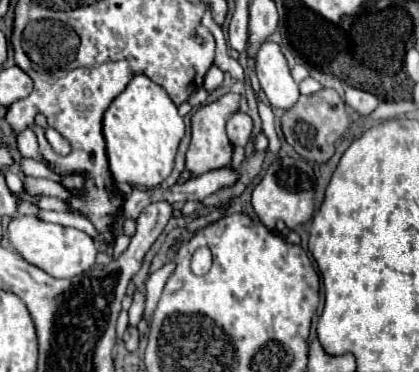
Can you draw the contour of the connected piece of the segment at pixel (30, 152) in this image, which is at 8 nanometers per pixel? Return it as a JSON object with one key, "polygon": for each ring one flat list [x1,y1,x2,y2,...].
{"polygon":[[27,128,27,130,23,130,23,132,17,136,17,148,19,148,19,152,21,152,25,158,33,158,33,160,37,160,37,162,49,166,49,162,41,156,41,152,39,152,39,148,37,148,37,140,35,140,33,128]]}

